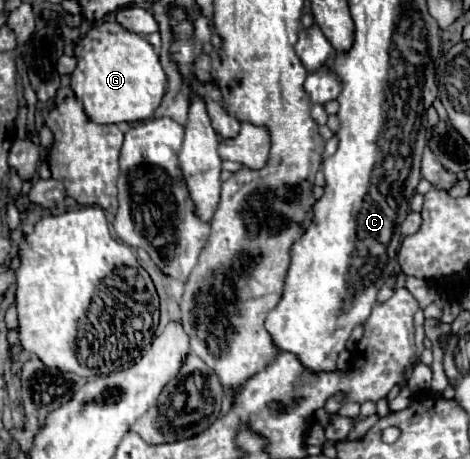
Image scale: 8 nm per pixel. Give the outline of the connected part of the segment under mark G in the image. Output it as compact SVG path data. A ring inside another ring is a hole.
M103 22L87 32L75 56L79 64L71 74L71 88L97 124L147 120L159 108L167 90L167 74L155 48L143 36L125 30L119 22Z

